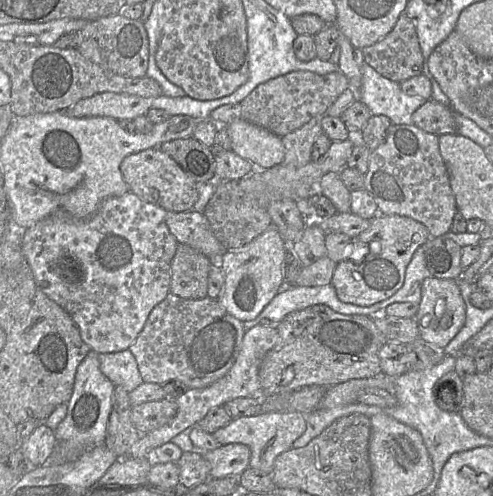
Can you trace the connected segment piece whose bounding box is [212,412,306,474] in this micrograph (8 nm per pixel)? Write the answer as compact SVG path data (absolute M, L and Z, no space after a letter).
M261 412L255 416L241 417L215 431L212 436L221 445L244 444L251 451L250 466L271 474L276 458L293 448L293 443L306 430L306 415L299 412Z

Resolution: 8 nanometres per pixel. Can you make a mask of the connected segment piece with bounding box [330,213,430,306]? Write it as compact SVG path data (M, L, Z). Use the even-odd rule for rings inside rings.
M377 213L369 227L347 247L345 259L337 263L331 285L337 297L344 303L357 306L371 306L391 297L404 283L406 267L414 252L430 238L429 231L422 223L405 216ZM371 241L380 244L378 253L368 254L364 260L354 260L356 250Z

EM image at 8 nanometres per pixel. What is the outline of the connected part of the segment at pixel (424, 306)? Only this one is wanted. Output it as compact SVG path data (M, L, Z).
M425 278L421 286L421 301L413 317L418 325L419 337L429 344L444 348L463 327L466 306L461 295L459 280Z

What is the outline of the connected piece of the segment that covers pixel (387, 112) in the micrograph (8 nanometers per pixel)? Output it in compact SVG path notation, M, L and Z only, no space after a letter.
M365 62L359 100L367 105L372 116L385 115L393 125L413 124L412 114L427 101L405 94L398 82L383 77Z

